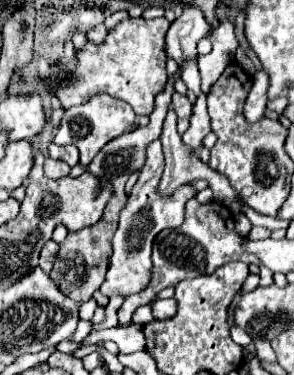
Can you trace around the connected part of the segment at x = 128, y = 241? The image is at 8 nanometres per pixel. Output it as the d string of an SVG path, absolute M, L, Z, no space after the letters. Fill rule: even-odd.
M155 140L147 148L147 162L141 168L139 180L133 186L127 206L123 208L123 212L119 216L119 228L113 236L113 254L109 260L107 278L101 286L101 292L105 296L113 296L113 294L129 296L147 286L149 270L151 270L153 238L165 228L177 228L179 224L183 224L185 204L198 193L190 186L181 186L178 191L174 192L174 197L161 197L158 192L161 174L163 174L163 150L161 150L161 140Z

